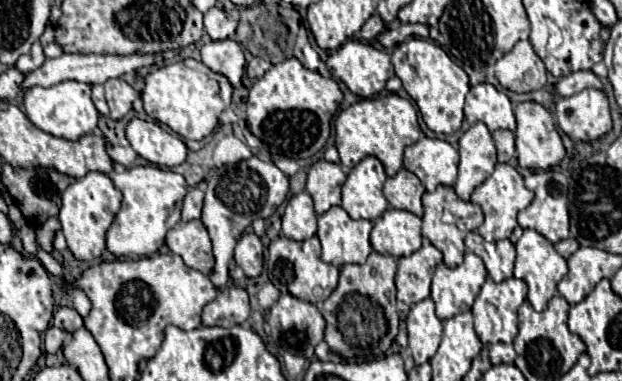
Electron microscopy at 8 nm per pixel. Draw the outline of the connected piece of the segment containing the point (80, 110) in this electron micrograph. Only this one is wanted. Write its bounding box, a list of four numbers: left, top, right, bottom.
[24,80,100,140]

